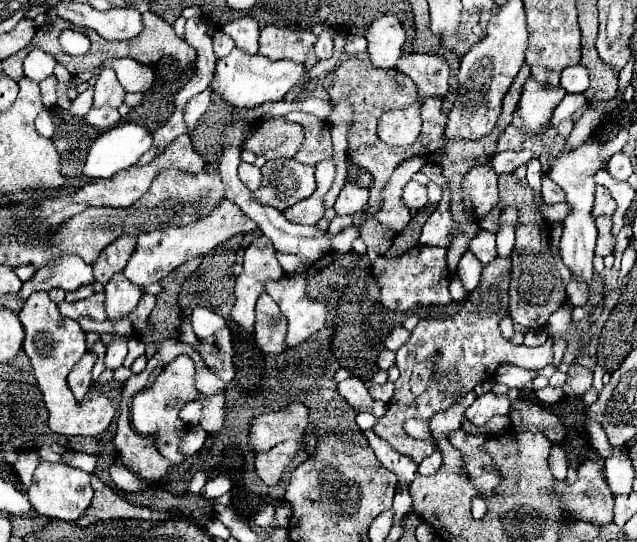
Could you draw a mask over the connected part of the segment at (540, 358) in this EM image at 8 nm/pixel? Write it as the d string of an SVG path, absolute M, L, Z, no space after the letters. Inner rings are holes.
M495 257L491 265L483 267L477 289L469 295L459 313L455 313L449 319L421 319L413 329L411 339L397 351L397 369L400 376L395 382L394 395L391 399L395 403L391 403L387 407L387 413L375 421L373 433L387 441L401 455L411 457L415 463L421 463L425 457L429 457L437 449L437 445L435 441L415 439L405 433L403 423L410 417L423 419L429 423L436 413L451 407L461 395L469 393L477 383L491 379L491 371L497 369L501 363L511 363L525 369L541 369L551 363L553 339L547 339L547 343L539 347L519 347L501 335L499 331L501 311L503 317L509 313L509 281L511 281L511 259ZM423 361L433 361L435 373L429 381L427 390L415 397L407 385L407 374L412 372L414 365Z

